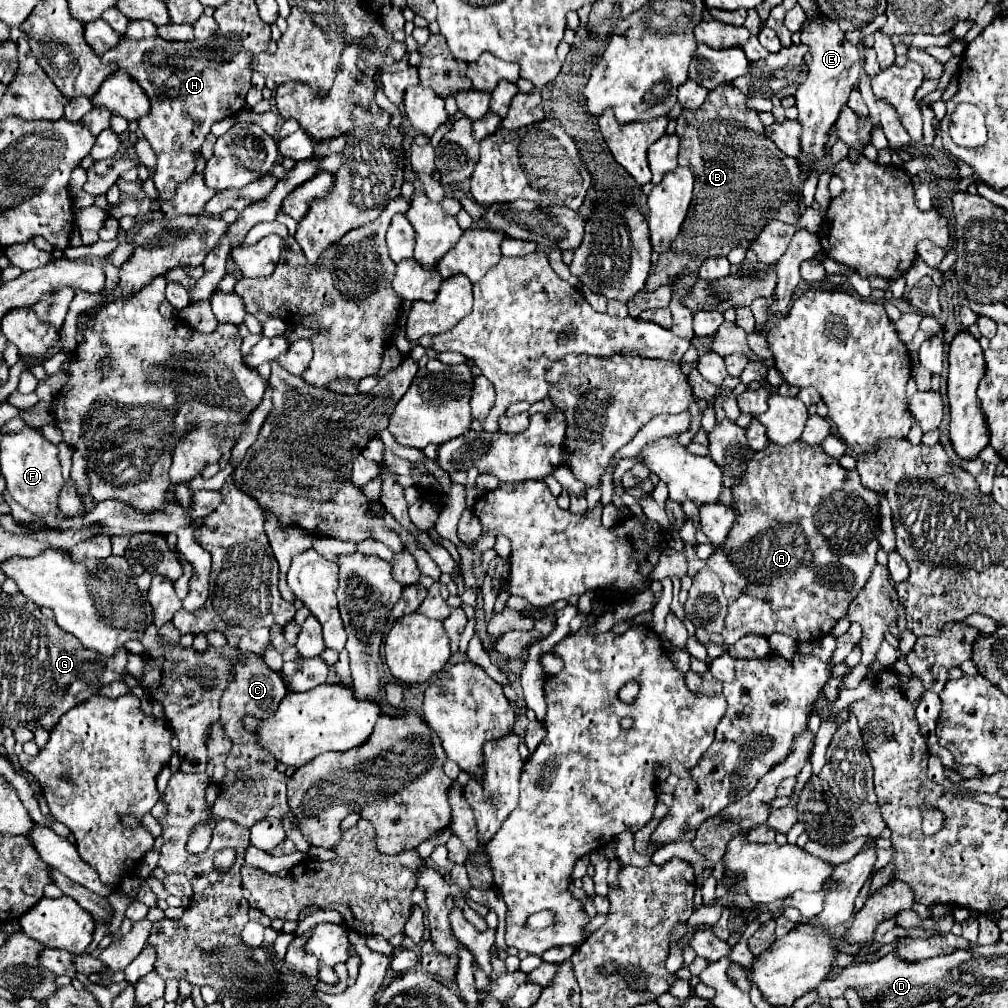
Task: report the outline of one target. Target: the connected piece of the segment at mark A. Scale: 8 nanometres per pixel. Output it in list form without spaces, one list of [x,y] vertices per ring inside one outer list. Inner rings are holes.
[[[801,442],[789,446],[769,444],[757,452],[731,492],[731,508],[737,508],[735,524],[723,548],[707,560],[707,566],[721,576],[729,604],[721,632],[723,642],[733,646],[745,634],[769,636],[773,632],[787,634],[797,642],[809,642],[813,634],[829,634],[873,572],[875,552],[879,550],[877,494],[861,486],[857,470],[845,470],[823,448]]]

